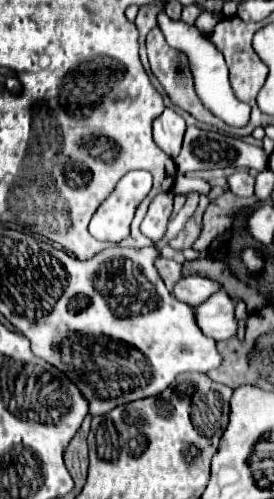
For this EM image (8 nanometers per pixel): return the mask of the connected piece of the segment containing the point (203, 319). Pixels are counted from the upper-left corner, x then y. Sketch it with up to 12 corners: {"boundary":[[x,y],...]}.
{"boundary":[[212,294],[196,310],[204,336],[226,340],[236,334],[234,302]]}

